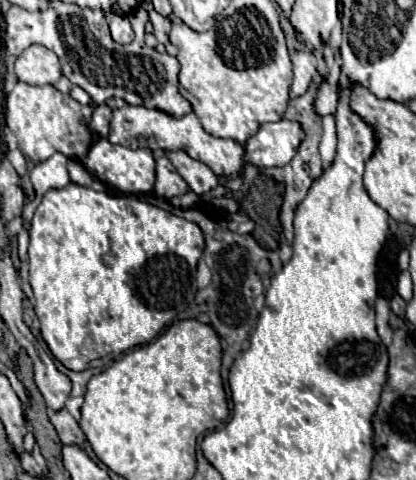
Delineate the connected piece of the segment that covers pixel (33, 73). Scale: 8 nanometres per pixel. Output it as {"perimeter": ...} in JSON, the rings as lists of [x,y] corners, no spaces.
{"perimeter":[[[34,44],[18,56],[16,76],[26,84],[46,86],[46,84],[56,84],[60,80],[62,68],[58,56],[52,50]]]}

